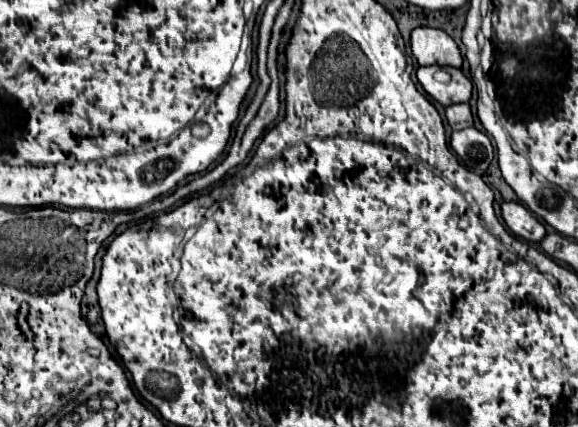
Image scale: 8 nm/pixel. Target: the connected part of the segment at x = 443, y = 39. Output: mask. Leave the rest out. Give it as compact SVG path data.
M416 27L410 37L410 47L418 65L462 67L462 55L458 45L442 29Z

